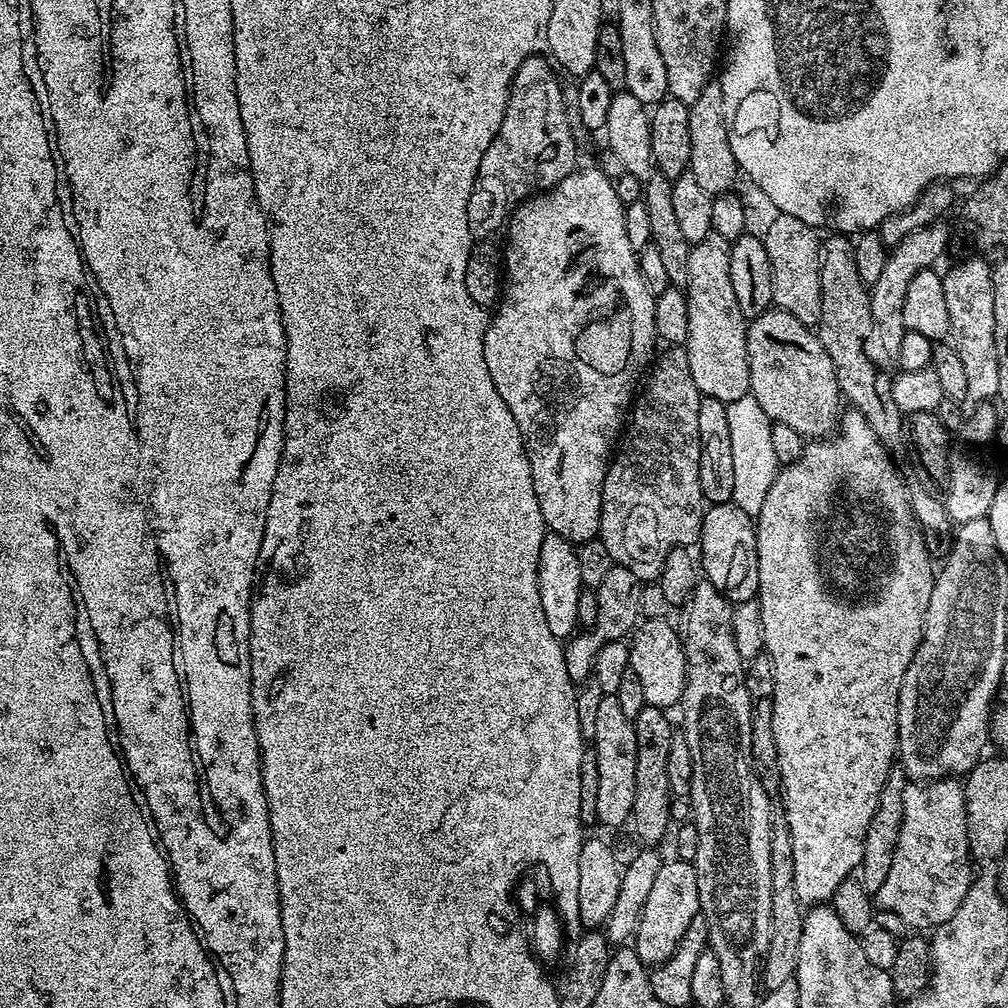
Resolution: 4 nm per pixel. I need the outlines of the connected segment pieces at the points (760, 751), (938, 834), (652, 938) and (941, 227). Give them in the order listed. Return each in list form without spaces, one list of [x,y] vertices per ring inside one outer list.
[[[766,651],[760,652],[753,660],[747,661],[744,685],[750,694],[750,750],[752,766],[760,778],[760,785],[768,791],[772,803],[772,833],[770,834],[770,950],[764,959],[762,984],[773,992],[782,982],[793,979],[798,966],[798,945],[802,942],[802,926],[805,909],[794,890],[794,846],[790,842],[788,819],[781,803],[780,767],[778,750],[774,742],[774,662]]]
[[[956,778],[905,783],[898,846],[890,874],[874,894],[875,903],[883,911],[898,914],[909,929],[935,930],[952,920],[954,910],[962,906],[973,881],[968,876],[968,864],[963,783]]]
[[[675,858],[669,860],[669,864],[668,861],[661,863],[658,874],[652,876],[654,883],[650,885],[650,895],[646,897],[646,906],[642,906],[640,921],[636,927],[634,947],[638,958],[646,966],[666,963],[674,954],[674,950],[678,950],[678,942],[682,942],[682,934],[686,934],[690,922],[694,922],[694,918],[701,915],[700,899],[698,898],[698,874],[695,863],[691,860]]]
[[[937,222],[929,228],[910,234],[910,238],[902,238],[902,242],[891,249],[878,282],[870,285],[868,293],[870,315],[873,319],[871,339],[882,351],[894,354],[898,346],[902,346],[902,334],[906,330],[902,318],[902,310],[906,306],[906,290],[910,287],[910,282],[914,282],[916,275],[937,263],[935,260],[943,254],[947,244],[948,228],[944,222]]]

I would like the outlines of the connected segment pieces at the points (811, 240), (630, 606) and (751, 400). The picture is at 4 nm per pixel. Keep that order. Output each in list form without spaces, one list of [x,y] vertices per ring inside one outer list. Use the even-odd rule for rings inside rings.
[[[785,212],[773,215],[773,217],[768,224],[768,229],[762,232],[766,254],[770,254],[772,303],[784,312],[794,314],[798,322],[816,326],[822,310],[819,282],[822,240],[816,237],[819,236],[817,229],[802,222],[802,218],[794,218]]]
[[[613,565],[606,572],[602,582],[594,589],[594,626],[584,634],[573,635],[564,647],[566,658],[566,670],[570,674],[573,683],[580,684],[591,677],[593,663],[598,652],[606,642],[625,639],[639,623],[643,608],[641,606],[641,594],[643,585],[636,574],[633,574],[625,567]]]
[[[750,394],[728,405],[726,418],[730,421],[730,451],[734,454],[734,494],[731,503],[755,518],[762,510],[762,502],[766,502],[766,494],[770,494],[770,486],[774,486],[778,471],[770,439],[774,422],[768,417],[766,410],[758,406],[758,398]]]

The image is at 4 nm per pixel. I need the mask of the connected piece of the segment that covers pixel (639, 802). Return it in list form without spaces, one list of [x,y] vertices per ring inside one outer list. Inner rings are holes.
[[[645,706],[634,721],[638,738],[638,770],[634,770],[634,810],[631,823],[636,824],[636,836],[641,845],[656,846],[670,827],[670,806],[673,794],[666,774],[666,758],[670,758],[670,742],[674,735],[669,713],[662,708]]]

